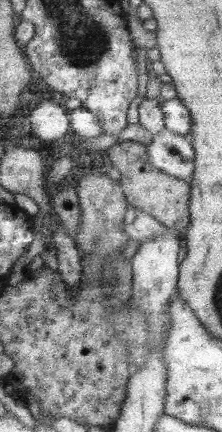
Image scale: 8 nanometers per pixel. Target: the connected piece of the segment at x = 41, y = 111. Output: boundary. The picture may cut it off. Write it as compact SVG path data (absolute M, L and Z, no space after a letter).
M52 99L43 100L37 108L33 108L28 122L31 124L32 134L45 142L65 138L73 125L65 104L61 106Z

